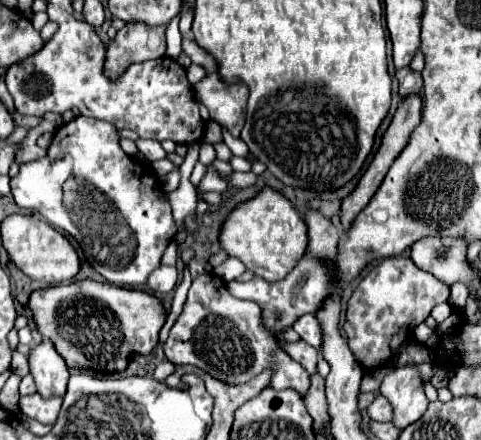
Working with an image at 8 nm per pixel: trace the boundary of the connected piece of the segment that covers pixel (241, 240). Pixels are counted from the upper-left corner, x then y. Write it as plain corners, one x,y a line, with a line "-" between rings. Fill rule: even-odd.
264,186
252,200
236,206
224,220
218,242
222,250
238,258
250,272
268,282
282,280
304,256
308,246
308,226
298,210
274,188

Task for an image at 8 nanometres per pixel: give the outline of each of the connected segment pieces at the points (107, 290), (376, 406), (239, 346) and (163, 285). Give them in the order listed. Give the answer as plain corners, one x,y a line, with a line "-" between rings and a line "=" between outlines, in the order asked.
94,280
34,290
28,308
36,330
54,344
68,368
94,372
122,372
132,354
148,356
158,344
158,332
166,322
166,312
152,294
=
378,396
370,406
368,406
368,414
372,420
376,422
390,422
394,418
392,414
392,406
384,396
=
200,274
192,282
182,314
170,328
164,344
166,358
176,366
198,366
226,384
244,384
260,370
272,366
274,376
270,386
276,390
292,388
300,396
306,396
310,388
310,374
302,368
302,364
290,360
290,356
276,348
276,340
266,332
266,328
262,328
258,304
234,298
226,290
226,282
216,274
=
158,266
146,282
150,292
162,292
168,294
178,286
178,270
174,266

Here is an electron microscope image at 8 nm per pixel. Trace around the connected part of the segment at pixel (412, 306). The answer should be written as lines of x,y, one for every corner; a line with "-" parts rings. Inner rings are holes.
386,258
382,260
382,264
374,266
350,296
344,324
348,346
360,366
364,370
370,370
374,364
382,364
394,358
400,344
406,342
412,330
430,316
436,304
446,302
448,294
450,288
446,288
424,270
416,268
410,258
-
388,348
392,352
388,352

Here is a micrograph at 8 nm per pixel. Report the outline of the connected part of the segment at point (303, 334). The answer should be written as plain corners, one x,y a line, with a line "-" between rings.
306,314
302,318
296,320
294,324
294,330
300,334
300,338
308,344
312,344
314,348
322,348
322,342
324,342
324,332
322,332
322,326
318,322
318,318
314,314

